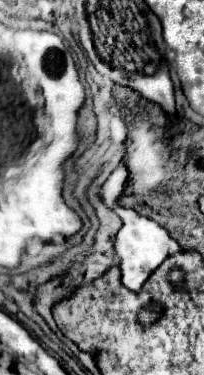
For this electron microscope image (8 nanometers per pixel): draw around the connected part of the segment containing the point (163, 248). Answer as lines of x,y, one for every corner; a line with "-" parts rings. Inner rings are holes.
121,180
119,184
119,190
113,192
115,198
101,198
101,202
109,208
109,210
115,210
123,222
121,230
117,232
115,236
115,244
113,244
113,250
119,258
119,268
121,268
121,280
123,284
127,284
129,290
139,290
143,286
143,282
147,280
147,276
151,276
151,272
155,272
155,268
159,268
159,264
163,264
169,256
175,256
179,252
179,244
167,234
167,230
159,224
155,224
153,220
137,214
135,210
127,210
127,208
121,208
117,206
117,196
121,194
123,190
123,184
125,180
-
175,246
175,252
171,252
171,248

